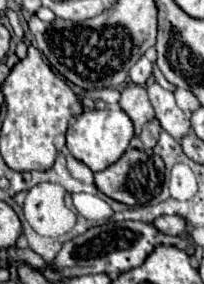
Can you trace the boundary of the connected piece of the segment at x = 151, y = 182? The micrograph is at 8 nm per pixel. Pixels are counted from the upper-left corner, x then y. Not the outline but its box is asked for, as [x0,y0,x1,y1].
[94,148,164,206]

